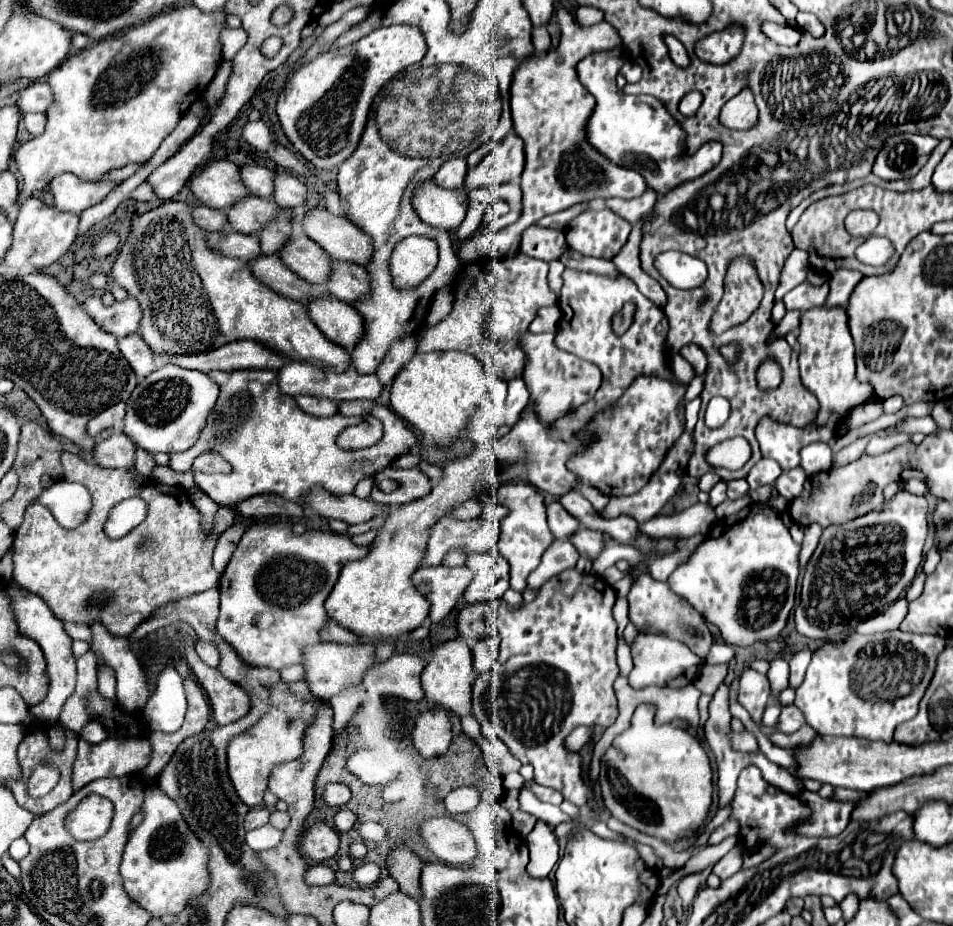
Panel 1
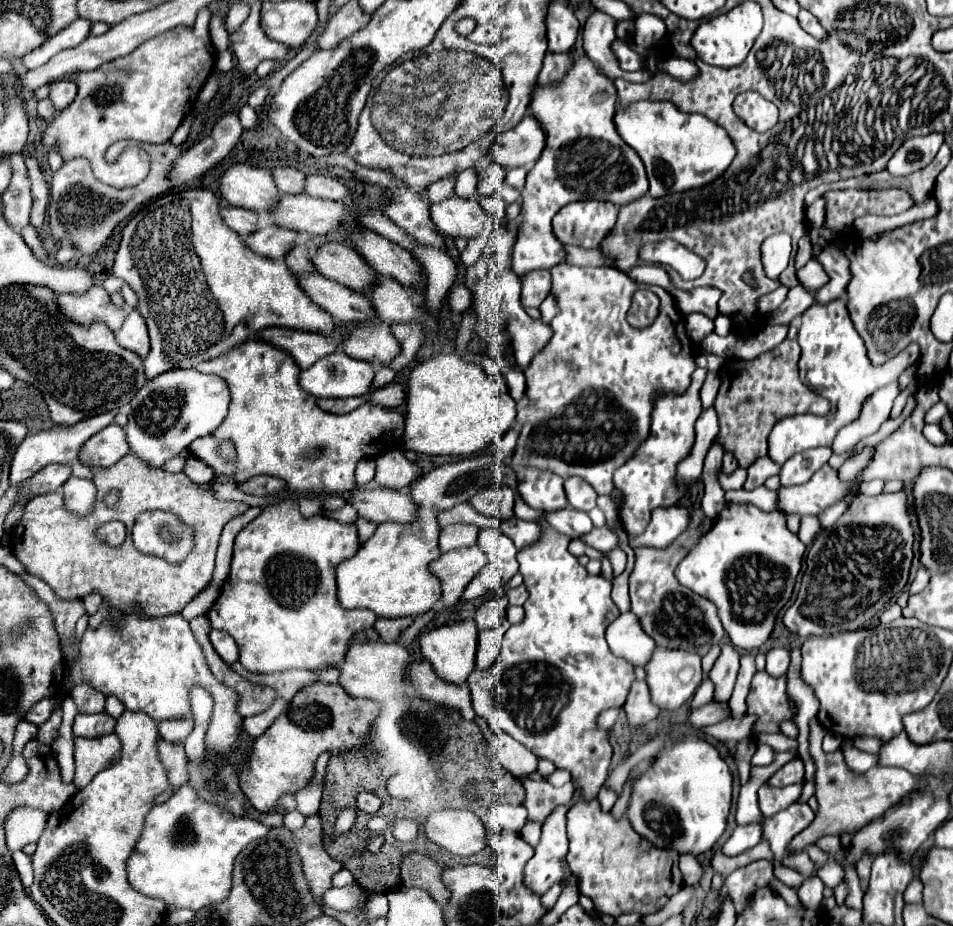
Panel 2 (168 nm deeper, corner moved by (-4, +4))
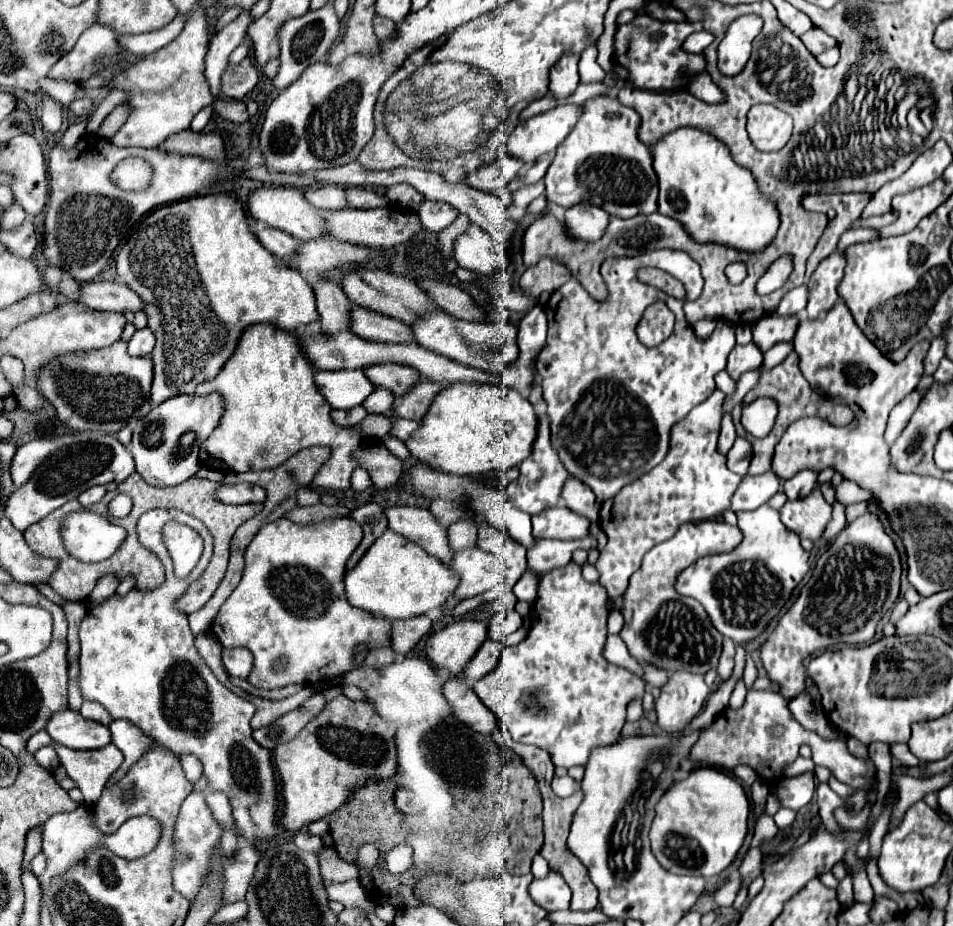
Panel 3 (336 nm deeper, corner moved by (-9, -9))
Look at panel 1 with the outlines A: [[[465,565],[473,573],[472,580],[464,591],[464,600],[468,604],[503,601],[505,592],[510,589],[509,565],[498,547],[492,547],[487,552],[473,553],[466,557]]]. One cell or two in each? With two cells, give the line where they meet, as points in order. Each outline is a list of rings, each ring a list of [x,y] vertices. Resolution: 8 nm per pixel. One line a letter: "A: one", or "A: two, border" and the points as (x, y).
A: one

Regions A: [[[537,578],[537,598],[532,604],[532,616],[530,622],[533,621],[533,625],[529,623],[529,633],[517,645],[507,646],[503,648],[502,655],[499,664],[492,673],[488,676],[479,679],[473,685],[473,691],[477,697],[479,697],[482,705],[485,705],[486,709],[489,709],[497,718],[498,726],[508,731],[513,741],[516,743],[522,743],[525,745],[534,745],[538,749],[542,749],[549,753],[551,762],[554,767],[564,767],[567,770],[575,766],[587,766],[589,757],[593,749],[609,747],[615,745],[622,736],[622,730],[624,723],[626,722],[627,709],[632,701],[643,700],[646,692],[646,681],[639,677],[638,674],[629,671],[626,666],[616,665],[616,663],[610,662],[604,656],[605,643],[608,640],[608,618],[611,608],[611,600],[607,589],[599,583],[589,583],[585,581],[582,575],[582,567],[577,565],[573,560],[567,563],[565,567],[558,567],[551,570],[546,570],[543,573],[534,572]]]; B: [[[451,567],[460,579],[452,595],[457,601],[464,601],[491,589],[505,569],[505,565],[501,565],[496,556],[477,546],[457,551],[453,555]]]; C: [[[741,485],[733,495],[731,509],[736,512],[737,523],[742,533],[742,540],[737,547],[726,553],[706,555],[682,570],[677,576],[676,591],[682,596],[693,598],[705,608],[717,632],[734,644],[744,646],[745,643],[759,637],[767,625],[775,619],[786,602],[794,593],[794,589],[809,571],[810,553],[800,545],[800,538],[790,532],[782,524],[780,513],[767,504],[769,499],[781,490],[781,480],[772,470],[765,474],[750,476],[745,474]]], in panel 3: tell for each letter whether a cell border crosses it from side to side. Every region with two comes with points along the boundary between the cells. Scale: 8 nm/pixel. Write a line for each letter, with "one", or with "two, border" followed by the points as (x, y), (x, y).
A: one
B: one
C: two, border (766, 504), (763, 503), (754, 509), (742, 509), (736, 512)

